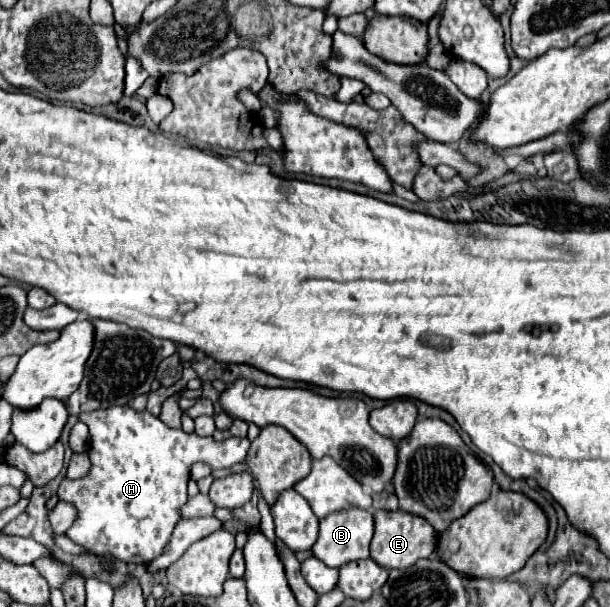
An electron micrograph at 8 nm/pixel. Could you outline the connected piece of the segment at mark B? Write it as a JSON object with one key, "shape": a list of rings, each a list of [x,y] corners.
{"shape":[[[349,508],[349,510],[333,512],[325,520],[321,520],[319,538],[313,546],[313,556],[325,562],[329,568],[339,568],[353,560],[365,560],[369,558],[371,536],[373,536],[373,514],[369,510]]]}

